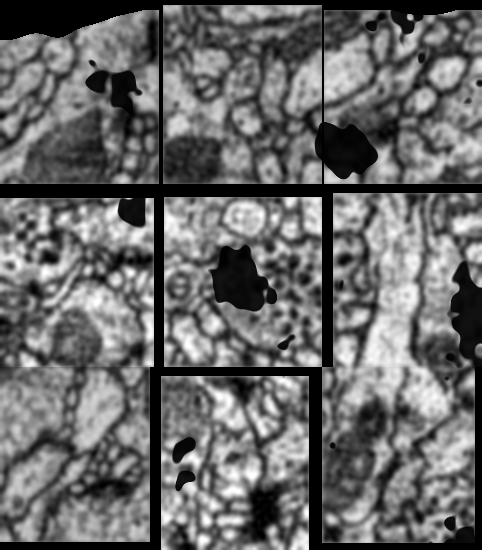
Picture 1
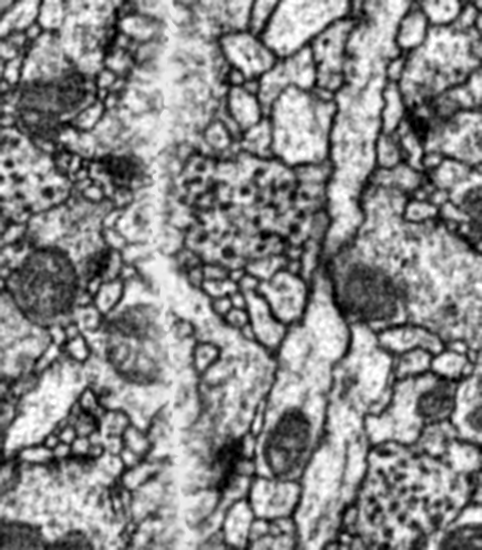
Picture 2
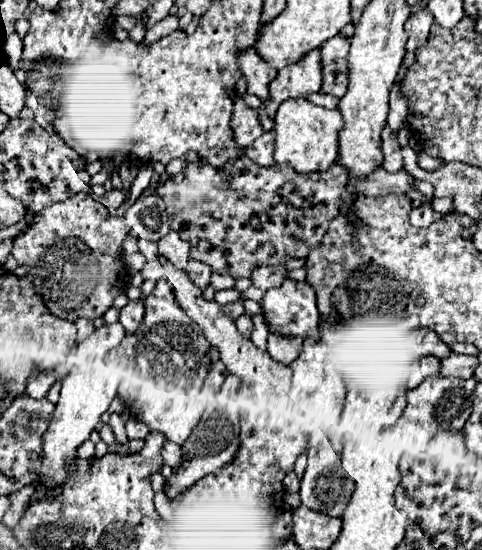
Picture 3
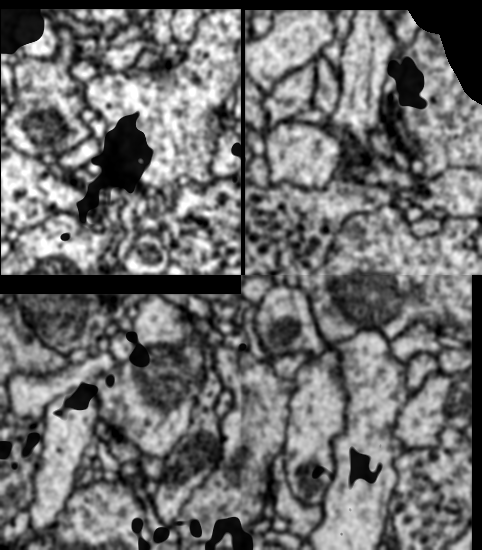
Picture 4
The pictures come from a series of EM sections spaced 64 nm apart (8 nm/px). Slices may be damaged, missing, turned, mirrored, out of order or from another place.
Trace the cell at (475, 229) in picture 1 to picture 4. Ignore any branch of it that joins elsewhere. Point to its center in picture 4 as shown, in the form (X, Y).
(230, 236)

